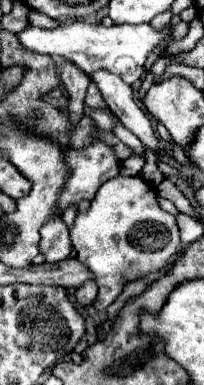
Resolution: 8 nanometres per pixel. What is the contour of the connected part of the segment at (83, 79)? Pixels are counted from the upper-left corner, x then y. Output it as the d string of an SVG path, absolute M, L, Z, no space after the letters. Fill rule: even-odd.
M65 62L61 66L61 72L59 72L59 78L63 82L63 86L67 88L69 92L69 112L71 112L71 120L77 122L79 116L83 114L83 98L85 98L85 92L87 92L87 86L89 86L89 76L75 64L71 62Z

